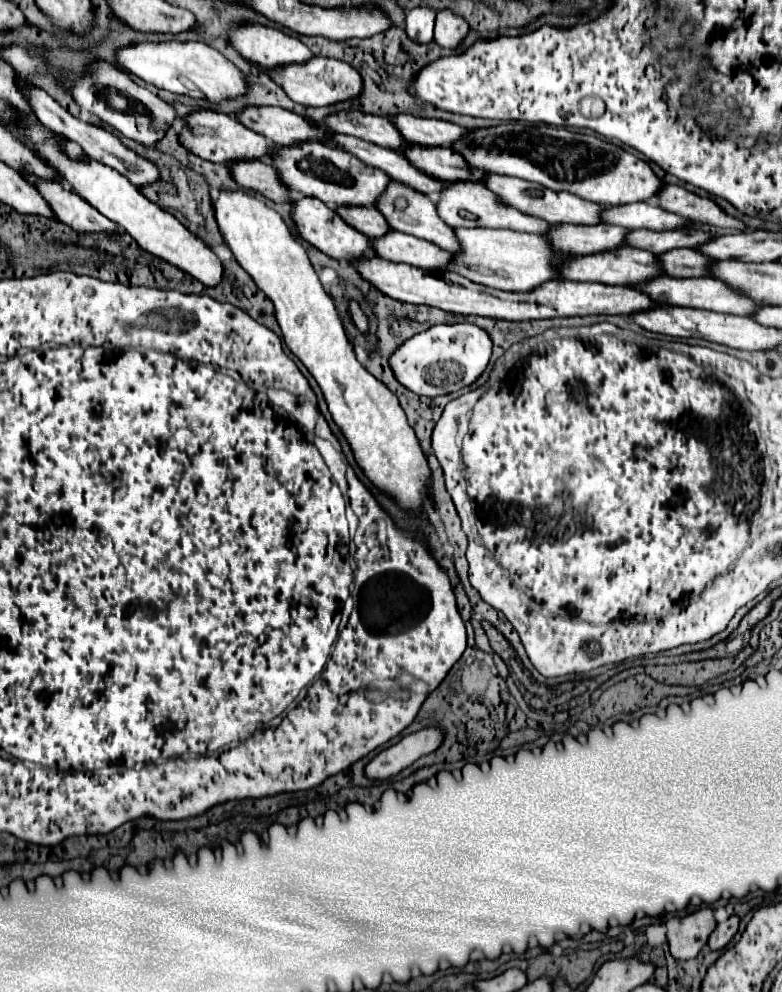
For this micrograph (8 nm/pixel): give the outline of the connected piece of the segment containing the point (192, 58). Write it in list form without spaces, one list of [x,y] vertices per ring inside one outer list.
[[[146,42],[118,50],[116,58],[126,70],[136,74],[144,82],[154,84],[156,88],[164,88],[168,92],[184,94],[198,100],[210,100],[212,104],[240,98],[250,92],[250,82],[242,74],[242,70],[228,58],[224,58],[218,50],[202,42]]]

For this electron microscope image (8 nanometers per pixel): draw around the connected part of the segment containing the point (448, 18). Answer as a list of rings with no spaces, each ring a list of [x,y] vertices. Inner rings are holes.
[[[440,12],[436,16],[436,26],[434,26],[434,42],[442,48],[456,50],[460,42],[468,34],[468,24],[462,20],[462,16],[454,16],[454,12]]]

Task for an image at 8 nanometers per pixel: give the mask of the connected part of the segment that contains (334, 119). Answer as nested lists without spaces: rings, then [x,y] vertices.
[[[350,110],[350,112],[330,114],[324,122],[330,124],[330,128],[334,128],[334,132],[356,136],[366,142],[378,144],[382,148],[400,150],[400,148],[408,146],[408,142],[398,132],[398,128],[384,116],[370,116],[364,112]]]

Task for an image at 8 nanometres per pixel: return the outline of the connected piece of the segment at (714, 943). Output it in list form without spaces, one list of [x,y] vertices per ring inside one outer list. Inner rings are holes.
[[[730,916],[726,922],[720,922],[716,926],[716,930],[712,932],[712,936],[708,938],[710,950],[722,950],[722,948],[726,948],[730,944],[730,940],[734,938],[734,934],[738,932],[738,924],[740,924],[738,916]]]

